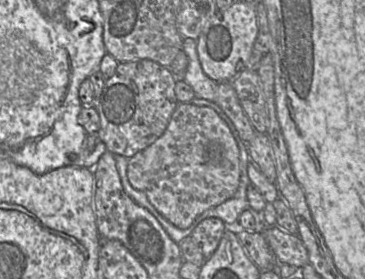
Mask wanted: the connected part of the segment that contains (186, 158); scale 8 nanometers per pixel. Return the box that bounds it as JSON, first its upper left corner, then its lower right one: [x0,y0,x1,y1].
[127,102,241,229]

